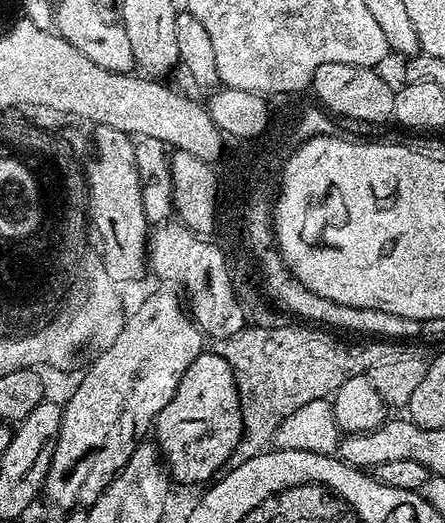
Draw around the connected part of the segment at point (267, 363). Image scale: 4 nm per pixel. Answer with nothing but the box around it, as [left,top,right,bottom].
[224,324,395,468]

